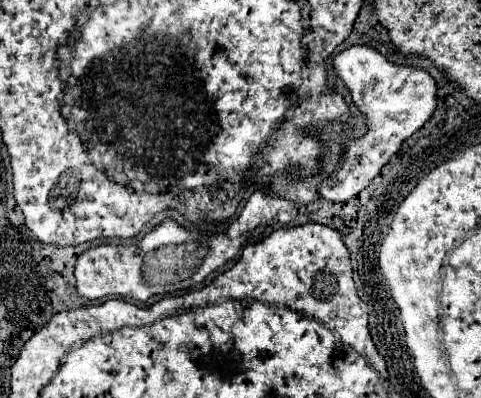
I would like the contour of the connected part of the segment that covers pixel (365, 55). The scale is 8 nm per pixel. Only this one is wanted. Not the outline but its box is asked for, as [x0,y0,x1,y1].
[318,46,436,202]

